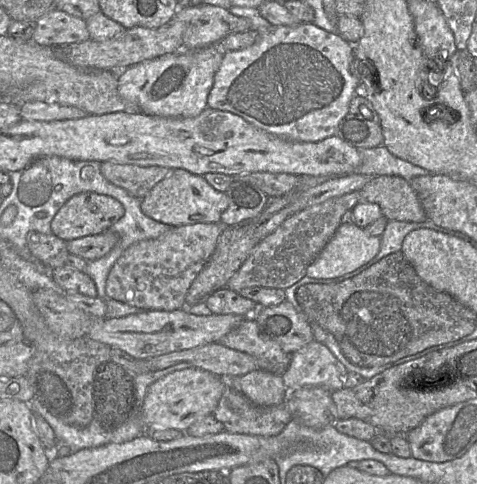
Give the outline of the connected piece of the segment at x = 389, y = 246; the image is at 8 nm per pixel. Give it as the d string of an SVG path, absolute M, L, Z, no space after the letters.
M426 218L424 221L421 222L389 220L383 234L380 236L381 237L380 250L372 260L370 260L365 265L361 266L360 268L350 273L344 274L336 278L329 278L329 279L337 279L336 282L323 283L323 284L336 284L345 281L347 279L353 278L356 275L363 272L364 270L371 267L372 265L379 262L387 255L401 251L405 236L411 231L417 229L432 229L441 232L443 234L453 236L453 230L450 229L439 230L440 227L438 227L432 220L428 218Z

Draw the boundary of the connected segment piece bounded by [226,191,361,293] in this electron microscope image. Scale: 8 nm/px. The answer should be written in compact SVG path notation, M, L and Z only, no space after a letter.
M353 191L311 206L286 219L274 232L255 247L226 287L239 292L247 287L283 289L291 287L307 275L308 267L325 248L338 227L341 217L361 201L360 192Z

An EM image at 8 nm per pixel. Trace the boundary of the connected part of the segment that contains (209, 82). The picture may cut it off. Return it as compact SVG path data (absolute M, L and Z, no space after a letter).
M214 46L196 50L181 50L152 60L130 66L118 75L118 90L122 98L135 104L140 112L166 118L194 118L207 107L209 93L213 87L224 55Z

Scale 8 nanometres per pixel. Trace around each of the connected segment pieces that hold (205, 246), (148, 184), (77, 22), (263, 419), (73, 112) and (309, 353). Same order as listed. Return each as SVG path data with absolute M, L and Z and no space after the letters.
M222 223L177 226L156 239L132 245L112 266L107 277L106 296L142 310L183 309L191 284L214 253L225 227L228 226Z
M115 162L101 164L101 173L106 180L139 199L143 199L173 170L176 169L159 166L141 167Z
M54 9L35 23L33 41L42 46L63 46L90 40L86 21Z
M227 385L212 415L222 422L227 432L262 436L278 435L293 418L285 401L274 406L258 406L233 385Z
M40 101L20 104L20 112L23 120L42 122L81 119L88 115L85 111L74 106Z
M313 340L291 355L290 364L282 374L282 379L289 391L305 386L321 386L335 391L344 387L347 375L348 371L341 361L324 344Z

